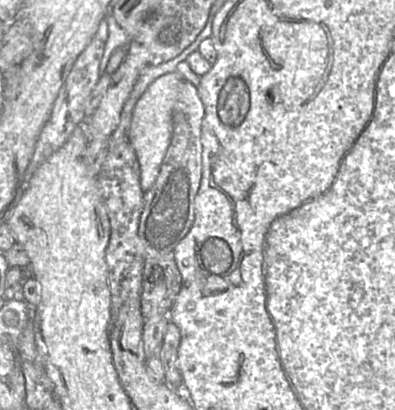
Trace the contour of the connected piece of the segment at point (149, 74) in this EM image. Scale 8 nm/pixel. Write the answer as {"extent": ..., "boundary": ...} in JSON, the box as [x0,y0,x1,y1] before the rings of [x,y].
{"extent":[122,16,213,113],"boundary":[[[213,16],[208,17],[205,27],[194,40],[194,42],[191,45],[189,45],[184,51],[182,51],[178,56],[159,65],[147,66],[143,69],[130,93],[128,100],[126,101],[123,107],[122,112],[131,113],[136,103],[141,98],[143,93],[147,90],[147,88],[150,86],[150,84],[152,84],[160,76],[175,72],[177,70],[177,65],[180,62],[186,60],[186,58],[192,52],[196,51],[200,43],[204,39],[212,36],[212,17]]]}

